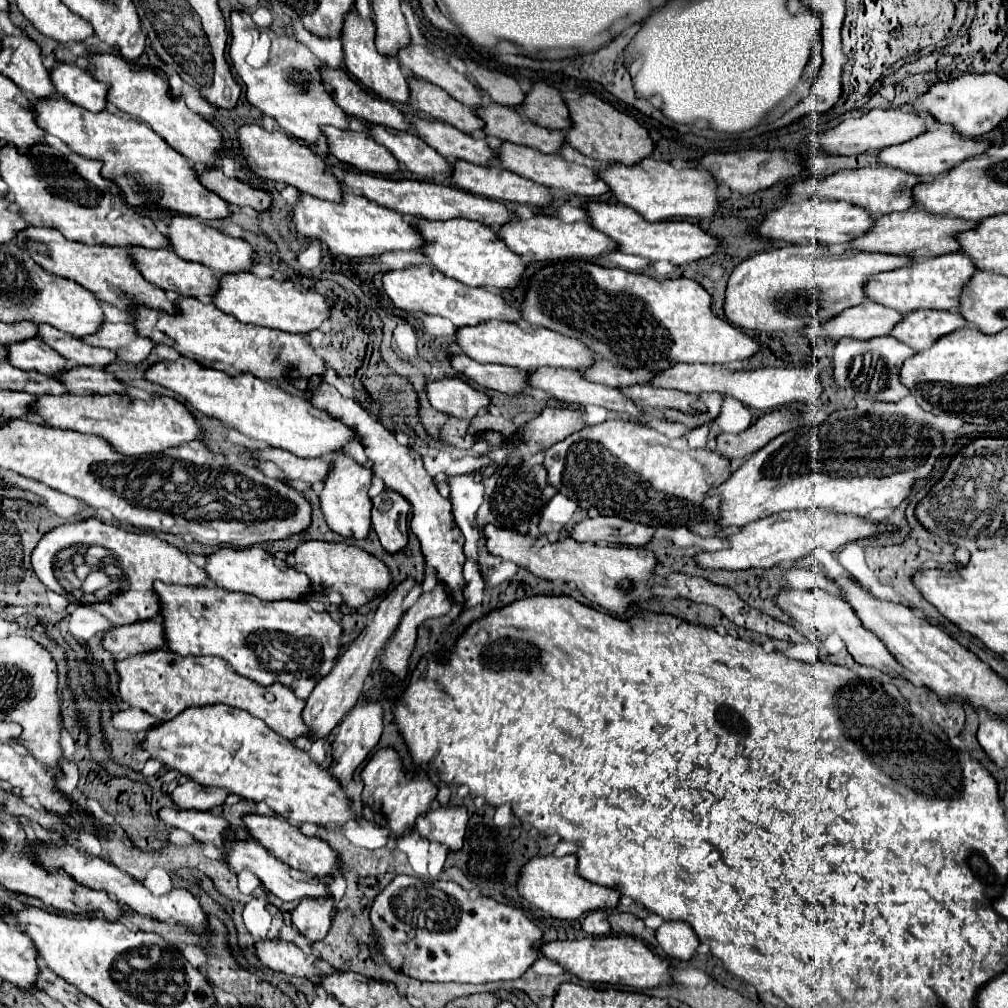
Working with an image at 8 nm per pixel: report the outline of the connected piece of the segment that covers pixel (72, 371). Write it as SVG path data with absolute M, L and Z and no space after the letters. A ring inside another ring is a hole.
M69 367L59 375L67 393L75 395L109 395L109 393L125 393L125 387L109 373L97 367Z

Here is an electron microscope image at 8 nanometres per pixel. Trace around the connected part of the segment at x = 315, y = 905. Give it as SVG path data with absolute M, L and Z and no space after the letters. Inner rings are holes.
M301 899L293 911L293 925L309 941L321 941L331 927L333 899Z

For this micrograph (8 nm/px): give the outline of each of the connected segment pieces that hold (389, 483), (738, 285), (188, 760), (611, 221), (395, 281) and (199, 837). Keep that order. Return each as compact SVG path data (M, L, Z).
M315 375L315 379L311 379L311 383L307 383L305 399L309 399L311 405L327 411L333 419L339 419L341 423L347 423L347 427L355 427L355 431L359 431L359 441L365 447L365 455L371 463L373 473L383 479L387 489L399 491L413 505L411 531L421 541L425 563L437 571L439 581L447 583L447 589L451 591L453 599L457 599L457 603L463 603L465 601L463 599L465 579L463 579L461 569L465 563L465 555L463 555L463 541L465 539L453 521L451 503L439 495L435 483L431 481L431 477L427 475L427 471L423 467L419 453L415 453L411 447L399 445L395 435L389 433L379 421L375 421L369 415L369 411L365 407L361 407L361 403L357 403L349 397L343 397L333 385L325 383L321 375Z
M821 243L789 245L773 251L763 251L741 261L727 283L725 317L745 329L757 331L799 331L811 323L821 323L835 317L847 307L863 303L865 281L881 271L891 271L907 265L907 257L887 253L825 253Z
M215 703L211 707L189 707L187 711L181 711L175 719L161 721L155 727L147 729L139 745L151 755L151 759L161 761L165 767L175 769L201 785L221 787L243 799L265 801L277 815L285 817L289 823L295 823L295 827L303 823L327 825L347 823L355 819L343 787L329 775L327 769L313 763L305 751L297 749L289 739L277 735L261 719L249 715L243 709L227 707L223 703Z
M589 201L585 205L585 213L589 217L589 225L601 233L605 233L609 239L615 241L617 251L631 253L645 257L649 261L669 261L673 265L683 265L695 259L703 259L715 253L717 239L701 231L697 225L691 225L687 221L645 221L635 211L631 211L625 205L609 205L601 201Z
M419 263L413 267L405 267L405 269L385 271L381 277L381 283L383 283L383 291L387 293L387 297L391 299L391 303L397 309L419 311L419 313L427 313L427 315L441 315L441 317L451 319L457 327L479 325L479 323L489 321L489 319L521 321L519 309L507 305L497 293L487 291L487 289L467 287L455 279L445 277L429 263Z
M163 807L159 811L159 817L169 825L187 831L195 837L195 841L203 845L221 845L223 843L223 829L229 827L229 823L209 811L183 811L175 807Z

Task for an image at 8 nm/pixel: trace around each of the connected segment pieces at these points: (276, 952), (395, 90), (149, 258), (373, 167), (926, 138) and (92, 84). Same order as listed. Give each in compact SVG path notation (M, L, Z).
M265 939L255 943L255 955L265 967L285 975L303 979L319 979L323 975L313 967L313 955L305 955L297 945L281 939Z
M355 9L349 11L343 21L341 41L343 41L345 67L365 89L369 89L389 101L407 101L409 99L407 79L399 67L399 61L397 59L383 59L383 55L379 55L379 49L375 47L375 25L371 19L367 19L367 17L363 19Z
M129 247L129 255L133 259L135 269L139 269L139 273L143 275L143 279L147 279L149 283L165 289L165 291L173 291L177 295L189 295L189 297L197 297L203 303L211 301L211 295L217 289L217 273L213 273L209 267L203 267L199 263L191 263L185 259L179 259L175 255L173 249L159 249L159 251L147 251L147 247Z
M323 127L323 137L329 147L329 153L335 155L341 163L347 163L363 173L375 175L391 175L399 169L397 159L381 145L377 145L365 133L353 129L337 129Z
M935 125L935 127L931 127L929 131L925 131L923 135L915 137L915 139L909 139L905 143L881 149L877 153L877 161L883 167L899 169L899 171L905 171L905 173L911 173L911 175L935 177L935 175L951 169L953 165L957 165L957 163L961 163L961 161L965 161L973 155L979 155L987 149L989 149L987 141L975 141L971 137L961 137L951 129L951 125Z
M55 63L55 67L49 69L49 77L57 93L63 95L67 101L89 111L105 109L107 85L95 81L87 71L79 69L77 65Z

